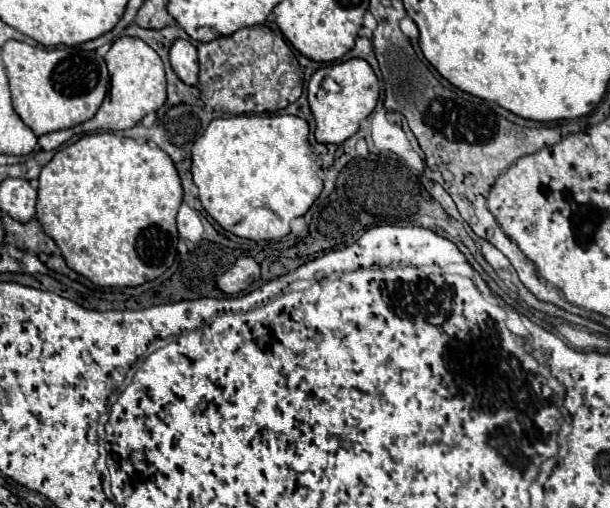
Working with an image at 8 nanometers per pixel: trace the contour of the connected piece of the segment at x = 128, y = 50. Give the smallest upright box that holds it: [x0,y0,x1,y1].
[39,37,167,151]

